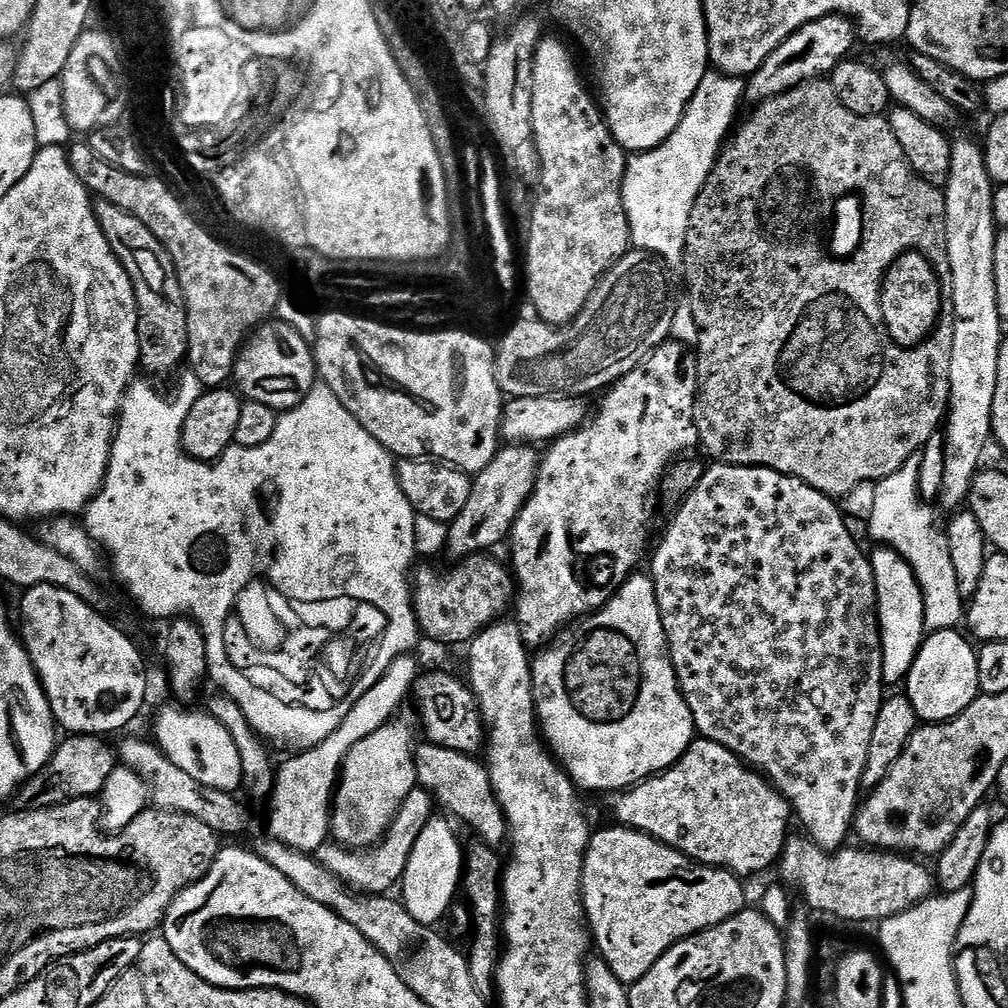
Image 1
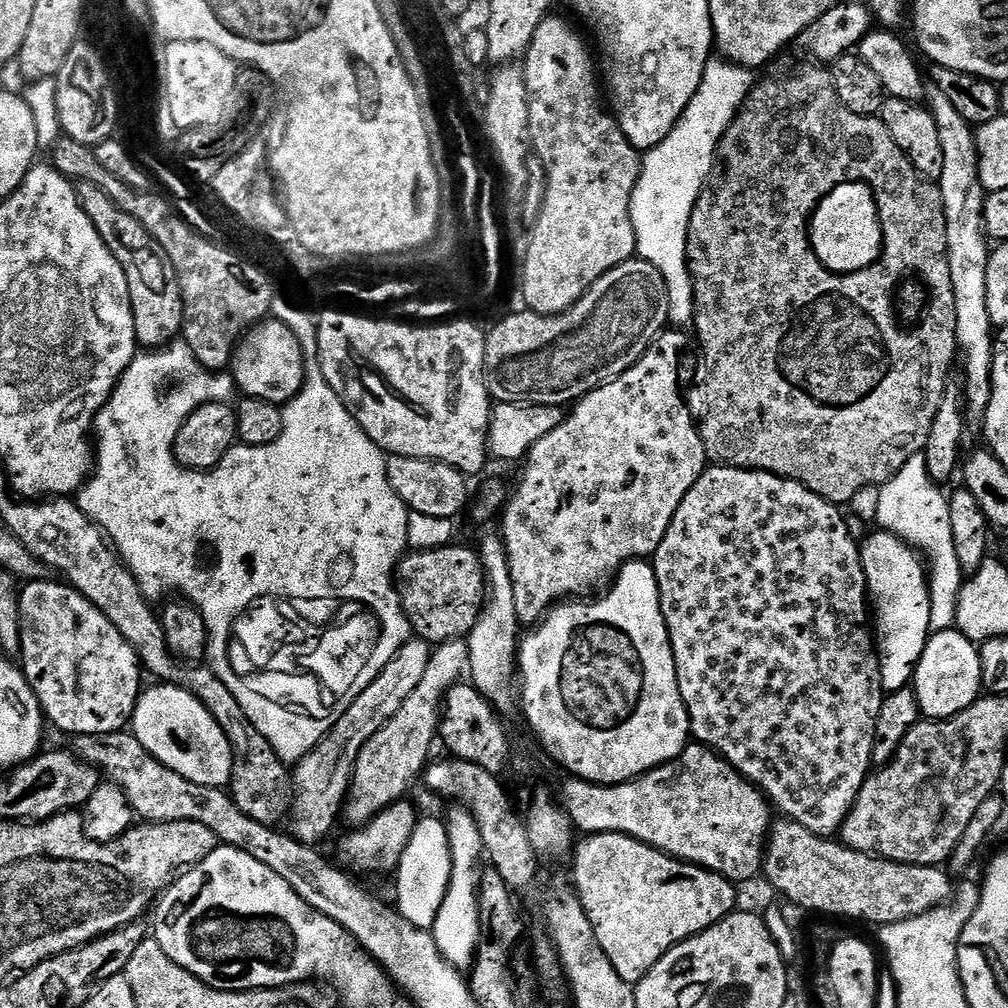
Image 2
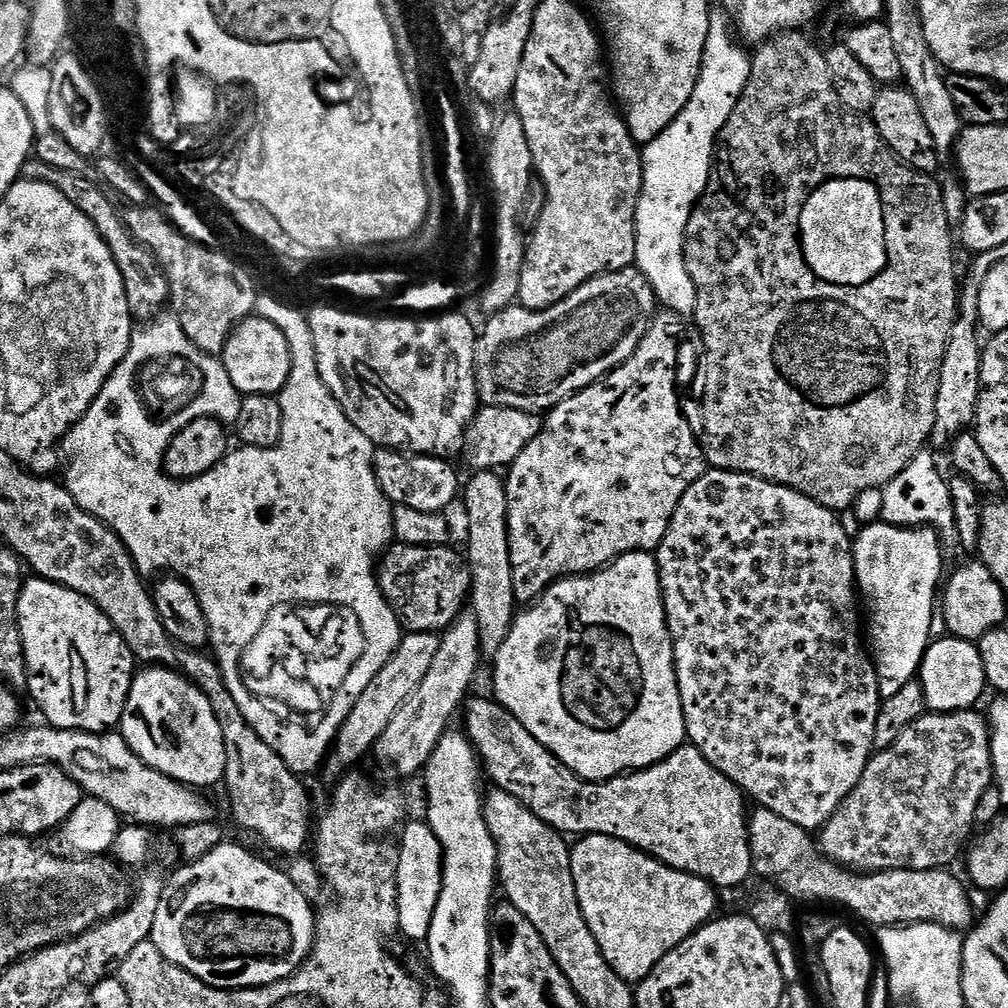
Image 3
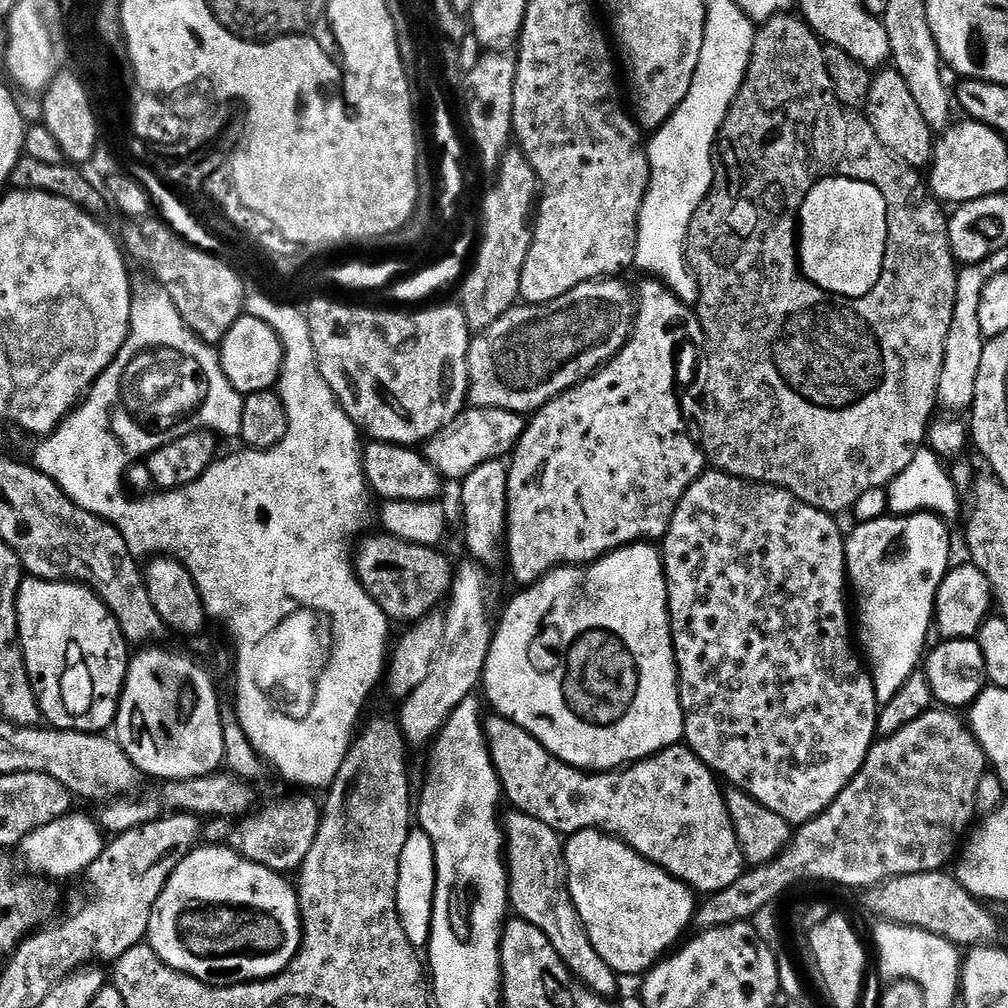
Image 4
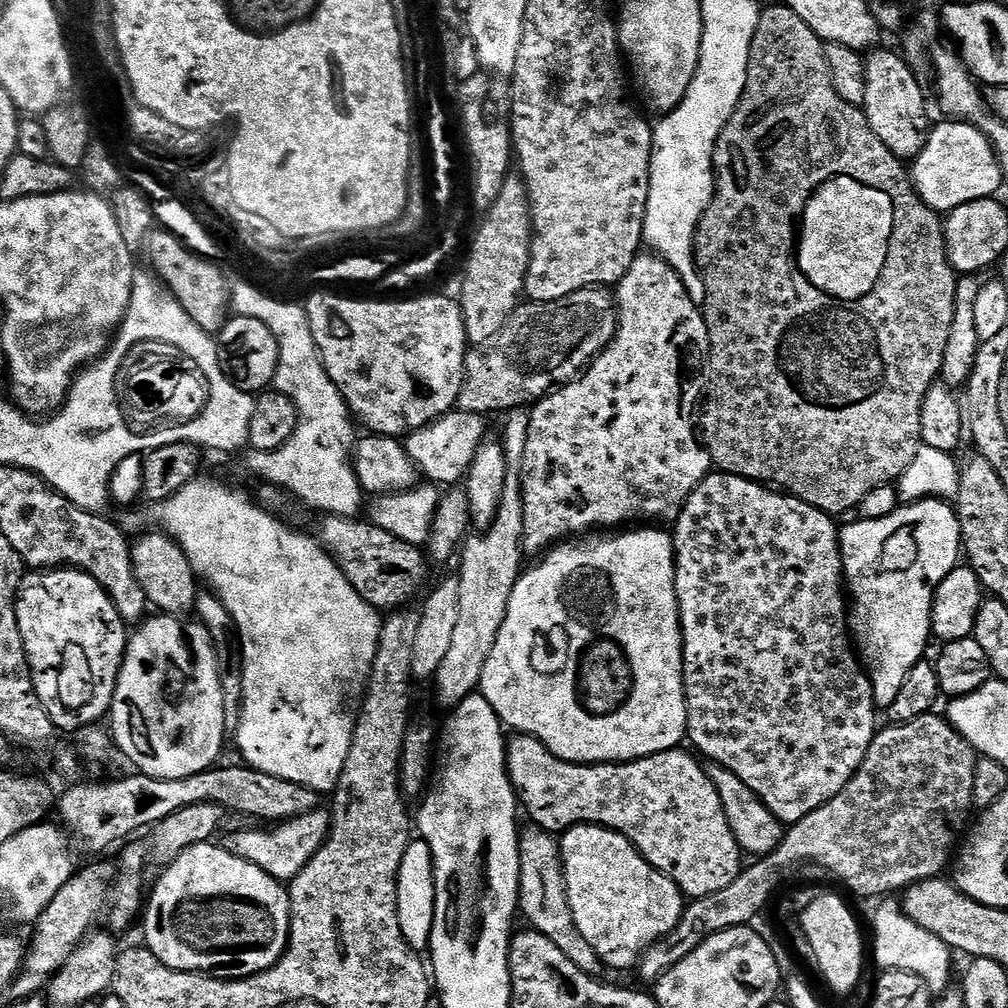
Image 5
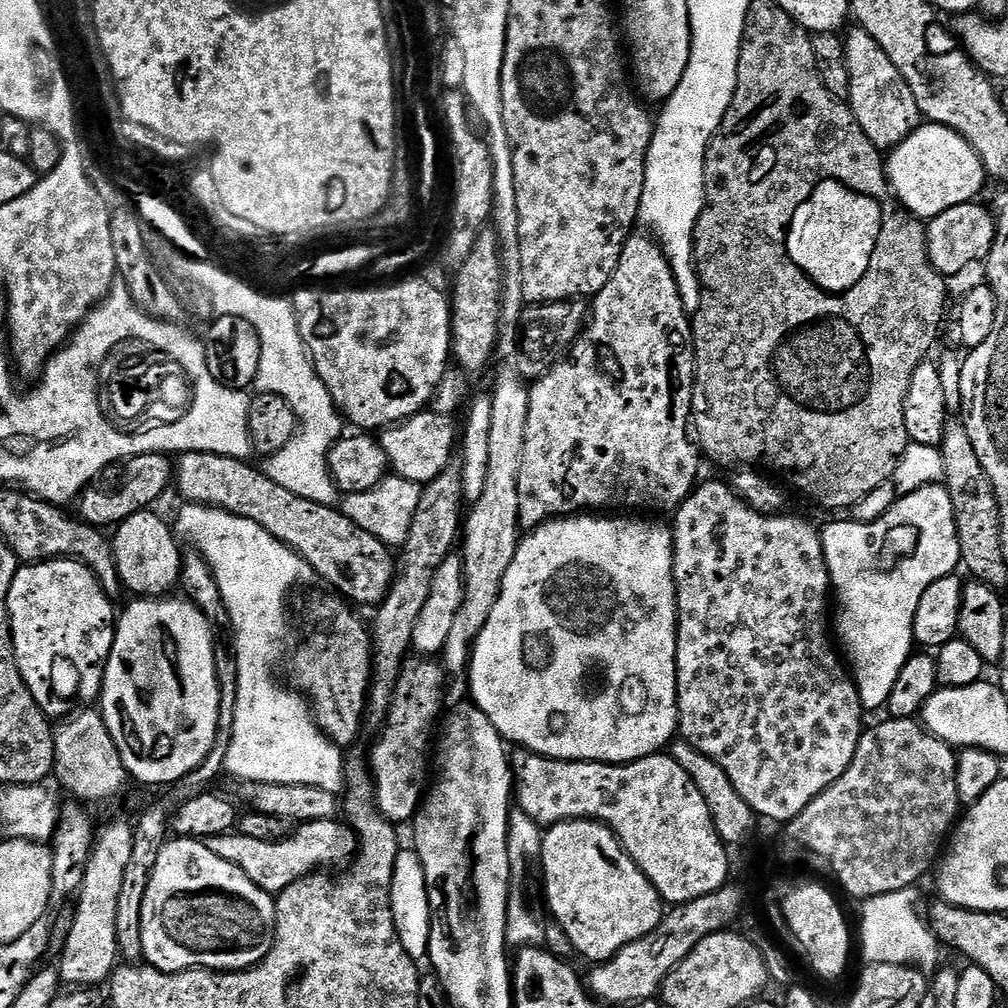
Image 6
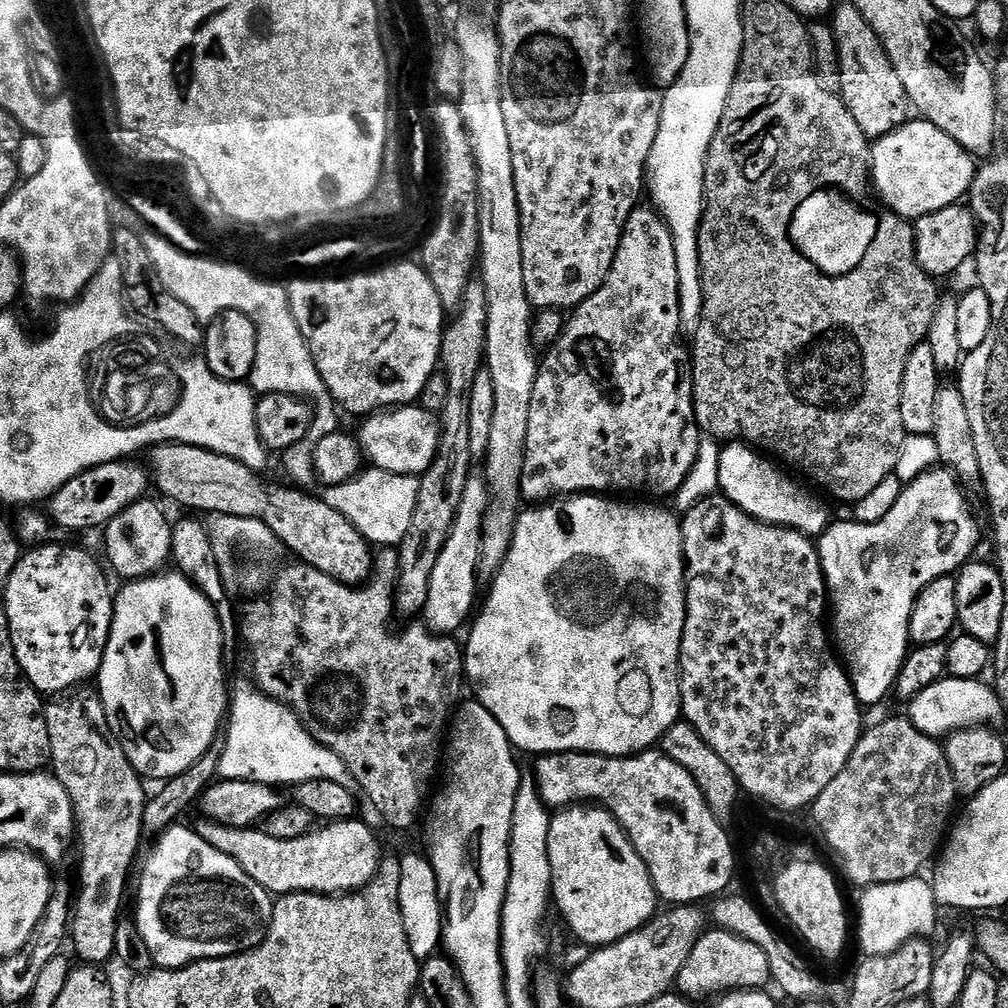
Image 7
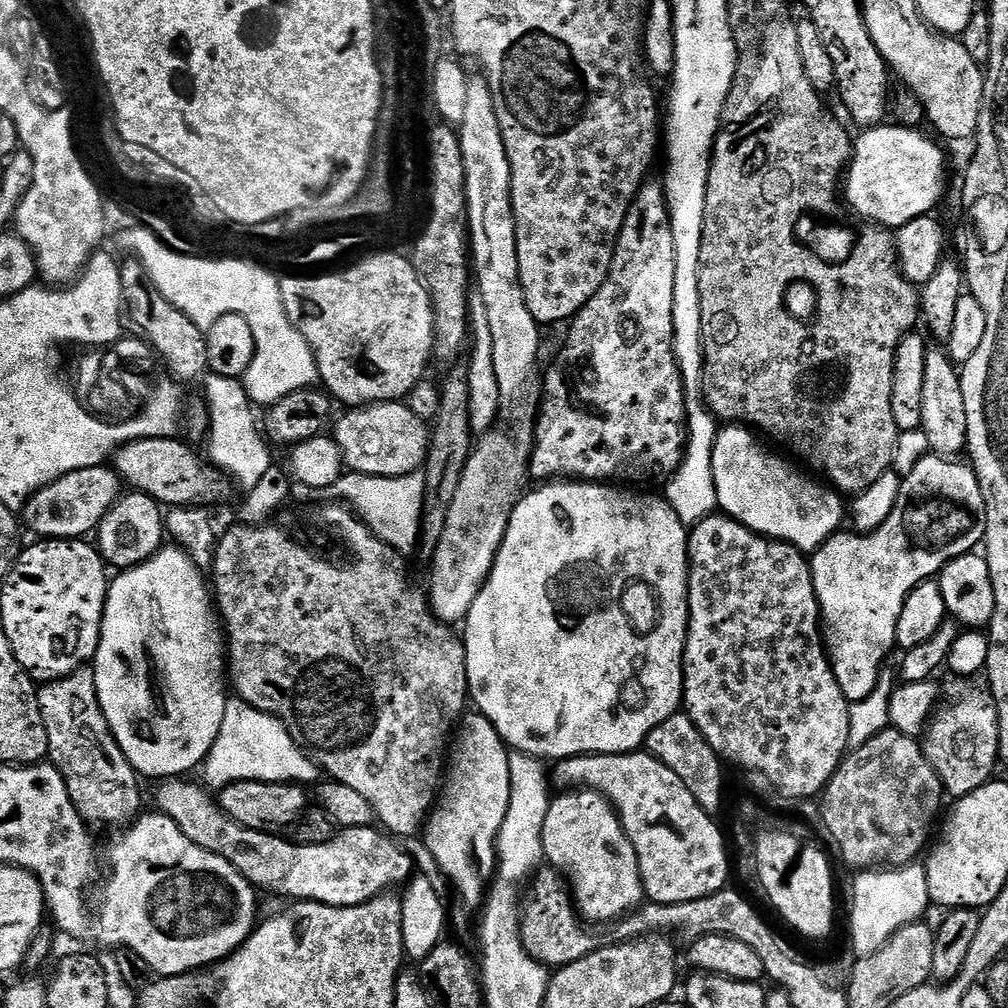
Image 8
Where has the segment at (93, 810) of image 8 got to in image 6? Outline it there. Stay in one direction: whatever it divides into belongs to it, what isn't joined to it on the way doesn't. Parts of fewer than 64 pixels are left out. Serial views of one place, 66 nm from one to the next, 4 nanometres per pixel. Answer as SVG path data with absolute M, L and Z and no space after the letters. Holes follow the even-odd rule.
M80 710L67 717L63 722L57 723L54 728L56 738L56 767L55 779L60 779L62 787L75 799L81 802L88 800L112 800L124 788L124 783L129 783L130 777L120 757L118 746L114 738L110 738L110 730L106 730L106 722L99 711ZM116 820L97 831L96 843L92 845L92 857L84 871L84 883L81 884L78 899L75 901L76 917L68 928L64 953L58 962L60 979L65 985L100 986L96 984L103 980L105 983L118 967L121 952L116 919L126 878L126 866L130 866L130 854L134 854L135 841L133 825L128 825L124 820Z

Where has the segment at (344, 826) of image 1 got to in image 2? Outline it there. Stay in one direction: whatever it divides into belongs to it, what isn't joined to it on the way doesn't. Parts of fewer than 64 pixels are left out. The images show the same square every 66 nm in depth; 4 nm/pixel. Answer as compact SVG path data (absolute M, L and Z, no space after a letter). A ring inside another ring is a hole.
M467 639L447 640L433 651L430 666L426 666L426 675L418 682L414 694L402 702L402 710L394 714L394 718L366 742L362 754L358 754L356 768L352 771L352 787L348 789L348 799L342 809L345 821L348 819L352 826L367 826L381 810L409 795L408 787L421 779L430 760L428 751L432 743L437 743L444 695L461 683L467 667Z

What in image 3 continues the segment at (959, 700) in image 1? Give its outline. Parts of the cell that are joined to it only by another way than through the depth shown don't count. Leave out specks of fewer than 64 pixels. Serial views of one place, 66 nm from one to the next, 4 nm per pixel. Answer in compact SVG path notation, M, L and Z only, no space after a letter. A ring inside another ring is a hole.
M953 636L935 639L929 645L918 679L923 686L925 707L933 713L969 711L987 689L979 647L973 641Z

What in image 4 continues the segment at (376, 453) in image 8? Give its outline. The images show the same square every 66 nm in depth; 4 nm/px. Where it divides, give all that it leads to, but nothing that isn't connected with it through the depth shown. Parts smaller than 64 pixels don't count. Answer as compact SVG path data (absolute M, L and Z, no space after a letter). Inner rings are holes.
M468 406L447 430L427 441L426 455L445 481L462 482L471 472L478 470L478 466L507 457L522 438L525 423L525 417L519 412Z

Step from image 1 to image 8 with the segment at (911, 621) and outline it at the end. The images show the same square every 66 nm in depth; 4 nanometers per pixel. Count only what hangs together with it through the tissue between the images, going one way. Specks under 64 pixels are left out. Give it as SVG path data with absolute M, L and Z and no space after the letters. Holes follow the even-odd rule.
M935 454L923 456L918 462L918 466L914 466L914 470L910 470L910 474L901 479L900 493L897 496L897 501L894 502L894 508L890 511L890 516L882 522L882 526L878 526L878 530L867 534L853 534L851 531L841 530L837 532L836 535L830 537L821 548L817 548L815 552L811 553L810 563L812 566L812 577L814 578L814 590L816 591L818 602L820 603L820 618L822 621L824 646L828 654L828 660L832 664L834 678L838 682L842 694L849 702L866 698L870 694L870 690L874 690L874 686L878 682L881 671L885 667L884 659L891 654L892 648L895 649L897 647L896 631L898 630L898 618L902 614L902 606L911 592L913 592L922 581L933 579L933 577L939 574L954 558L967 556L973 550L981 547L984 539L984 527L986 526L986 506L982 502L980 483L976 477L976 471L967 463L956 463L960 462Z

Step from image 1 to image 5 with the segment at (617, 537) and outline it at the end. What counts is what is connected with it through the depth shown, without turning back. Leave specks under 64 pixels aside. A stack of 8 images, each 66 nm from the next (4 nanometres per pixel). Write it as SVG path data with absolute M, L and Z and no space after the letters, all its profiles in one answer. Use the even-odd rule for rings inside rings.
M655 254L637 255L628 267L620 283L614 288L614 307L616 310L616 335L593 358L592 363L583 373L568 383L559 385L546 396L541 396L530 408L530 430L526 438L526 454L520 467L520 493L522 494L522 518L524 519L523 551L543 553L549 546L569 538L580 538L583 532L595 533L597 530L616 530L621 526L632 526L637 522L660 522L679 516L684 501L713 471L714 465L707 448L698 439L697 429L684 417L684 387L688 380L684 371L691 364L701 363L702 352L696 347L707 345L708 331L704 321L704 313L698 307L697 301L690 298L686 286L678 278L678 274L661 256Z

